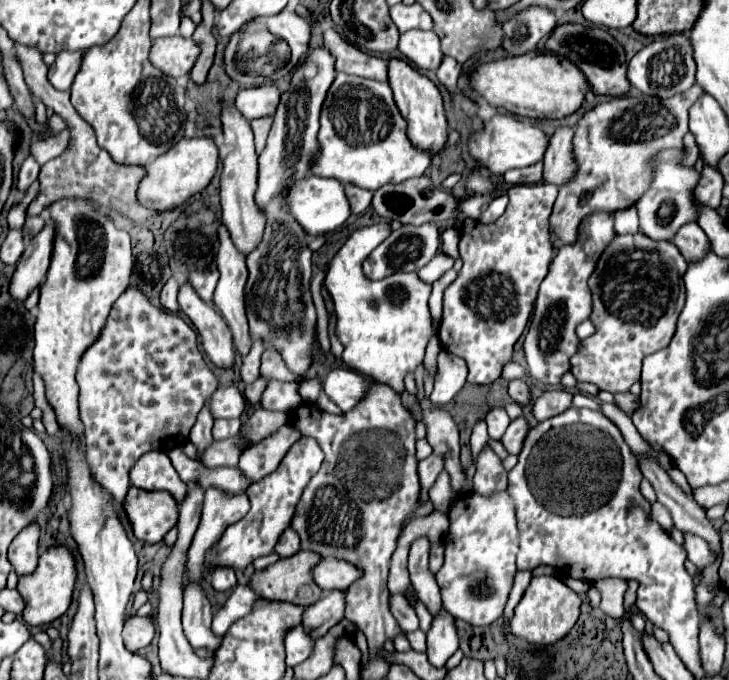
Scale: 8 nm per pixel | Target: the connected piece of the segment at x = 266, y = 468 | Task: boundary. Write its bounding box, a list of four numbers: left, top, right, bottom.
[237,424,301,482]

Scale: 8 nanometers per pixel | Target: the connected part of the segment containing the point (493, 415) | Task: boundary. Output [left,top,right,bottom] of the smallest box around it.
[485,408,509,440]

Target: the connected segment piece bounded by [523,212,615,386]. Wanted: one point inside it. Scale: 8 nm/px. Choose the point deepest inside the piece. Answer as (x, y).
(564, 300)

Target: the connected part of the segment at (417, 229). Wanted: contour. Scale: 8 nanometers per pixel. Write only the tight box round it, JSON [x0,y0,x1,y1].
[363,224,441,280]

